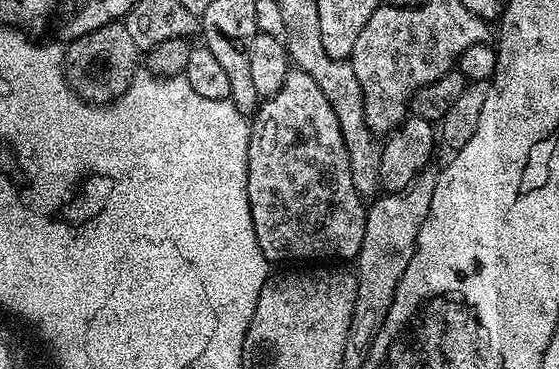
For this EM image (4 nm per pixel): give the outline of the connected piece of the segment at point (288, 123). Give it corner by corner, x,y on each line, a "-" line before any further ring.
291,68
284,79
284,87
276,91
276,95
265,98
252,114
250,127
250,146
248,147
248,199
252,211
253,227
256,231
256,243
260,243
260,251
267,261
294,261
290,263
350,263
357,258
360,247
364,243
364,227
366,226
367,202
356,191
356,183
352,183
352,171
348,167
348,147
344,147
344,135
340,135
340,123
336,123
336,111
324,99
324,91
316,87
315,81
304,75
304,71

